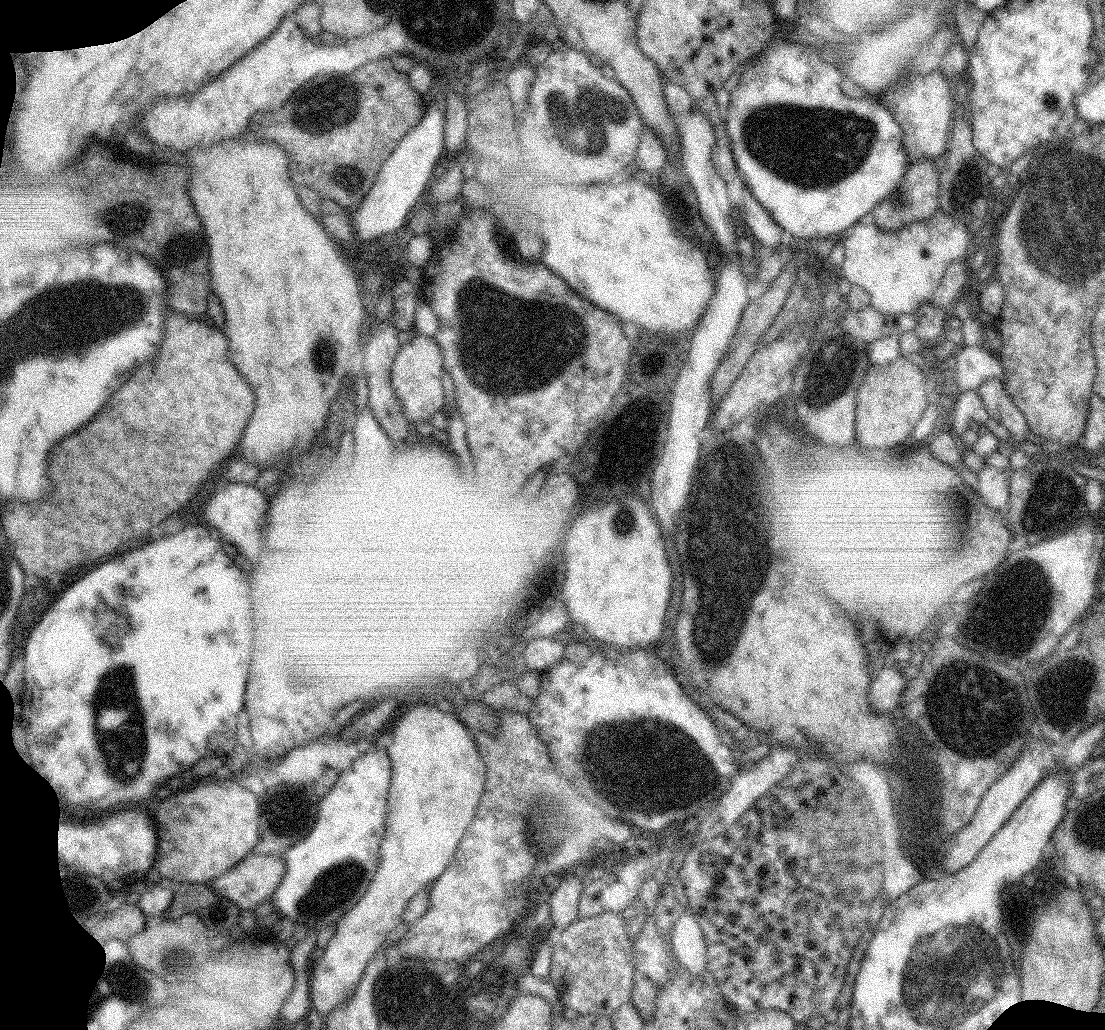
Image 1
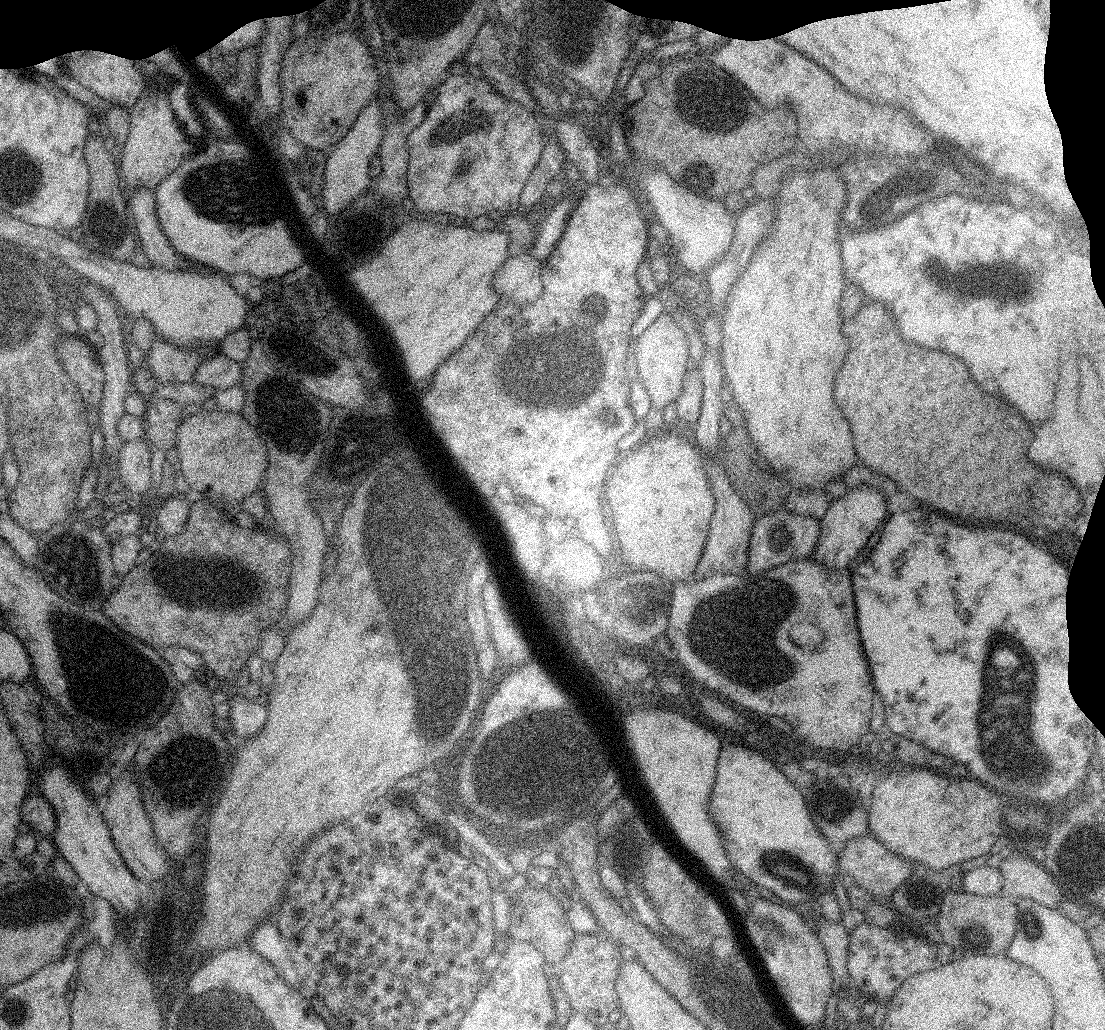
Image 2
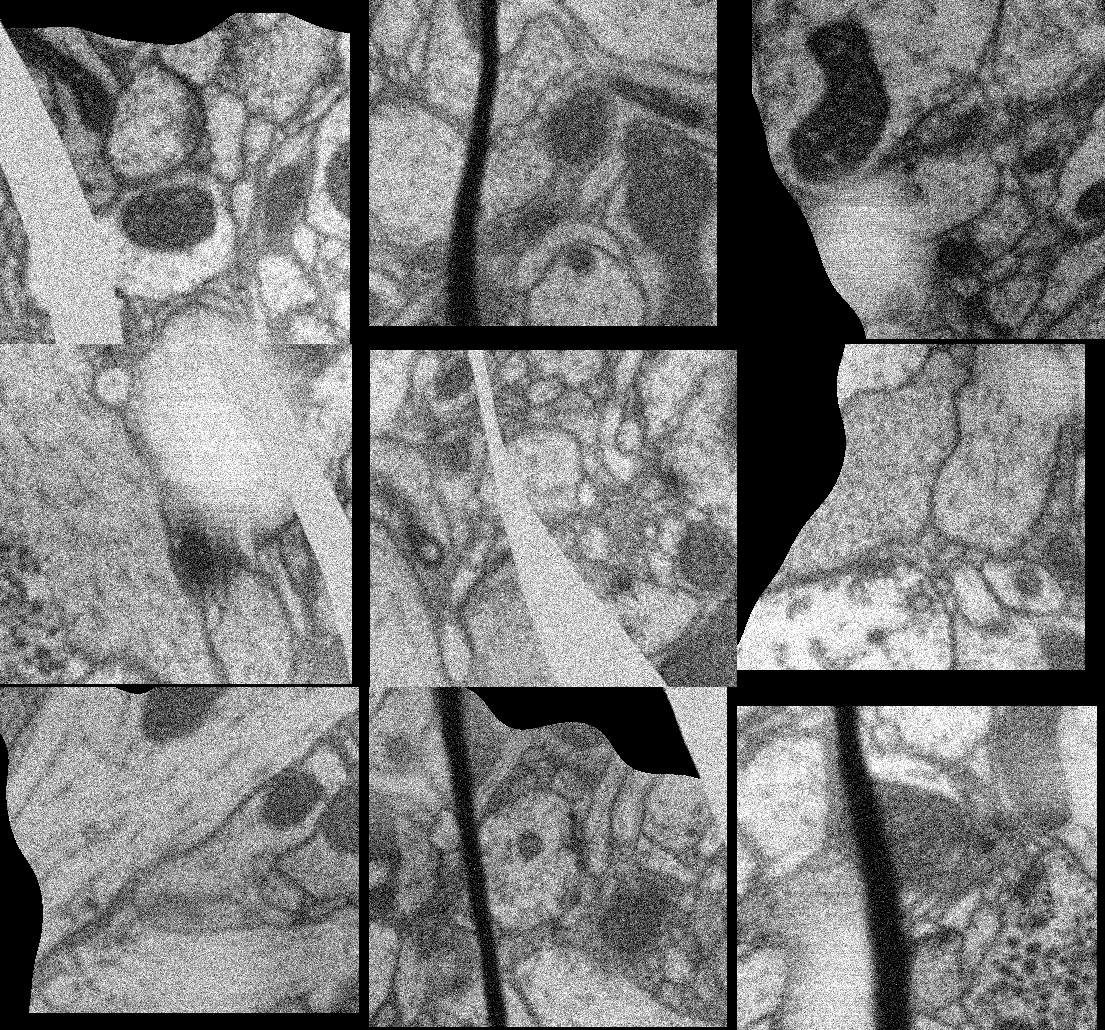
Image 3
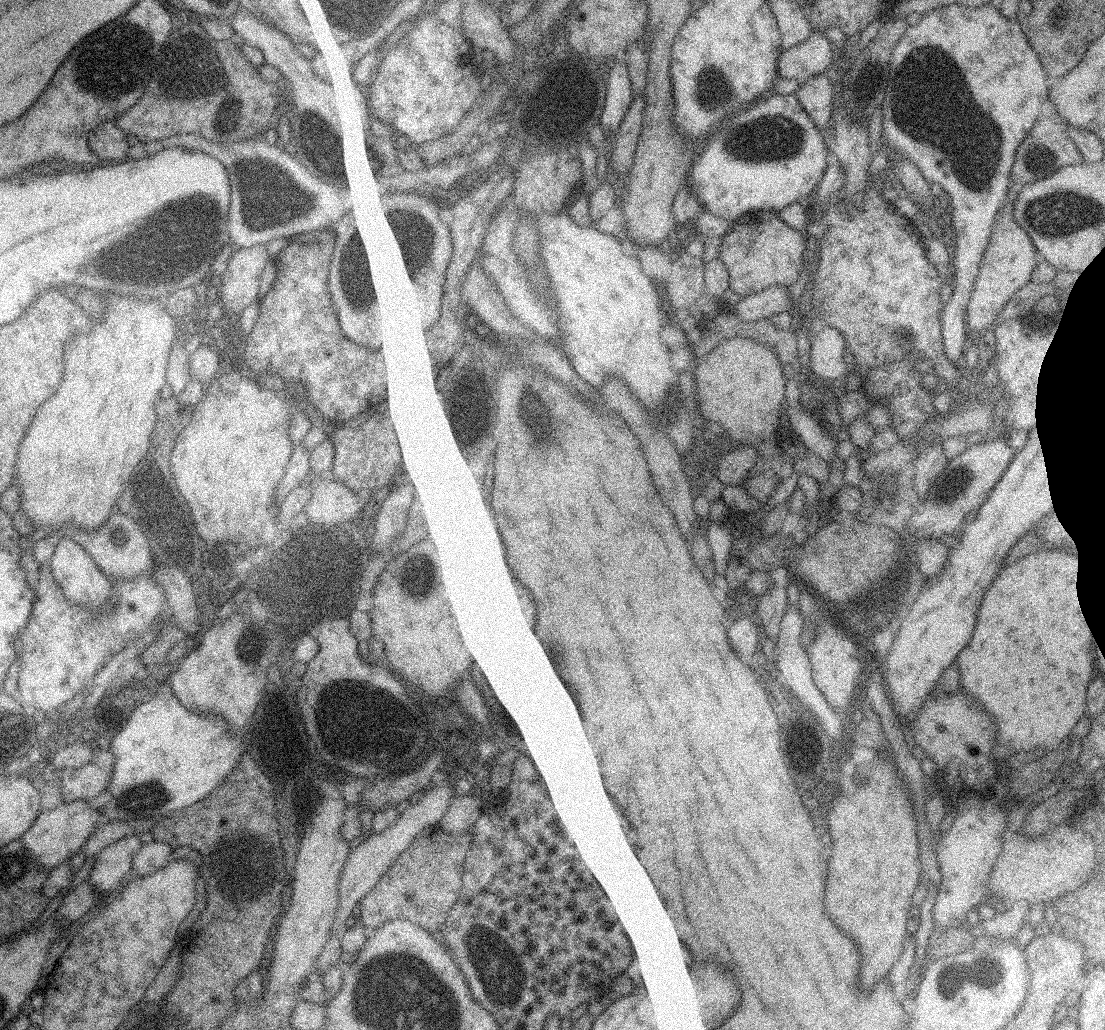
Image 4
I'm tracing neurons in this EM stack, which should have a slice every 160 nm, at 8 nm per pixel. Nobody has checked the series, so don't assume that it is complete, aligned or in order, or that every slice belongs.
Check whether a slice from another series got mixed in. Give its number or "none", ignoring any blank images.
none

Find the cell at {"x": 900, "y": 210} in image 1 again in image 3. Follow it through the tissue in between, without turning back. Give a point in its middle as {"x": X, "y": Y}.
{"x": 242, "y": 193}

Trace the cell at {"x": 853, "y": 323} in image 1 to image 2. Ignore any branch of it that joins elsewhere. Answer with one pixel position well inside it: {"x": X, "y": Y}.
{"x": 220, "y": 372}

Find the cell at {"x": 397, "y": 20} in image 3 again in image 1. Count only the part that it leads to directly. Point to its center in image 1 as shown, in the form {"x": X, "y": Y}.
{"x": 417, "y": 378}

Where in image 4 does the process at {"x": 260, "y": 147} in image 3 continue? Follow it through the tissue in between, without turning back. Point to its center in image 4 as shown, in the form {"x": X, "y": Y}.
{"x": 813, "y": 57}

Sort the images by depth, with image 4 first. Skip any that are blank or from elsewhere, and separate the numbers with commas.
4, 3, 2, 1

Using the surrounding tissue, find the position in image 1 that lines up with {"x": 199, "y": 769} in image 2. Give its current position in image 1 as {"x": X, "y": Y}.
{"x": 949, "y": 705}

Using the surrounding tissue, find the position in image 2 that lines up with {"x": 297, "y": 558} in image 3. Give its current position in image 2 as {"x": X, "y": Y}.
{"x": 63, "y": 891}

